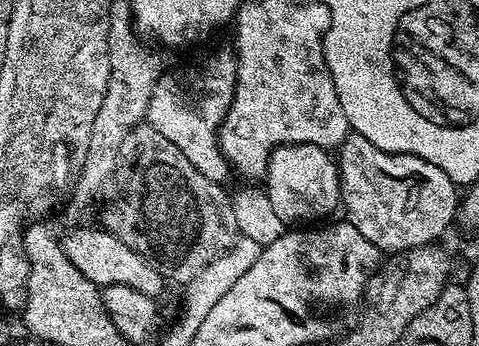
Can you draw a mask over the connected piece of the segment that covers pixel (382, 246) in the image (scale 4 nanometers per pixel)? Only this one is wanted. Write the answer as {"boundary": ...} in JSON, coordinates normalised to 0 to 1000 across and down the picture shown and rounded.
{"boundary":[[[735,382],[727,396],[710,413],[706,425],[706,488],[710,497],[710,581],[714,607],[720,607],[724,639],[733,642],[739,659],[747,659],[747,671],[756,671],[756,682],[764,682],[764,694],[772,694],[772,705],[787,711],[795,728],[833,728],[837,723],[868,723],[877,711],[889,711],[919,694],[919,685],[942,659],[944,642],[956,630],[956,561],[952,572],[954,529],[939,520],[939,509],[931,509],[931,497],[923,497],[923,486],[914,486],[906,474],[898,474],[889,462],[881,462],[873,451],[856,451],[854,445],[816,445],[814,439],[797,439],[797,428],[781,428],[781,416],[772,416],[772,405],[764,405],[764,393]]]}

